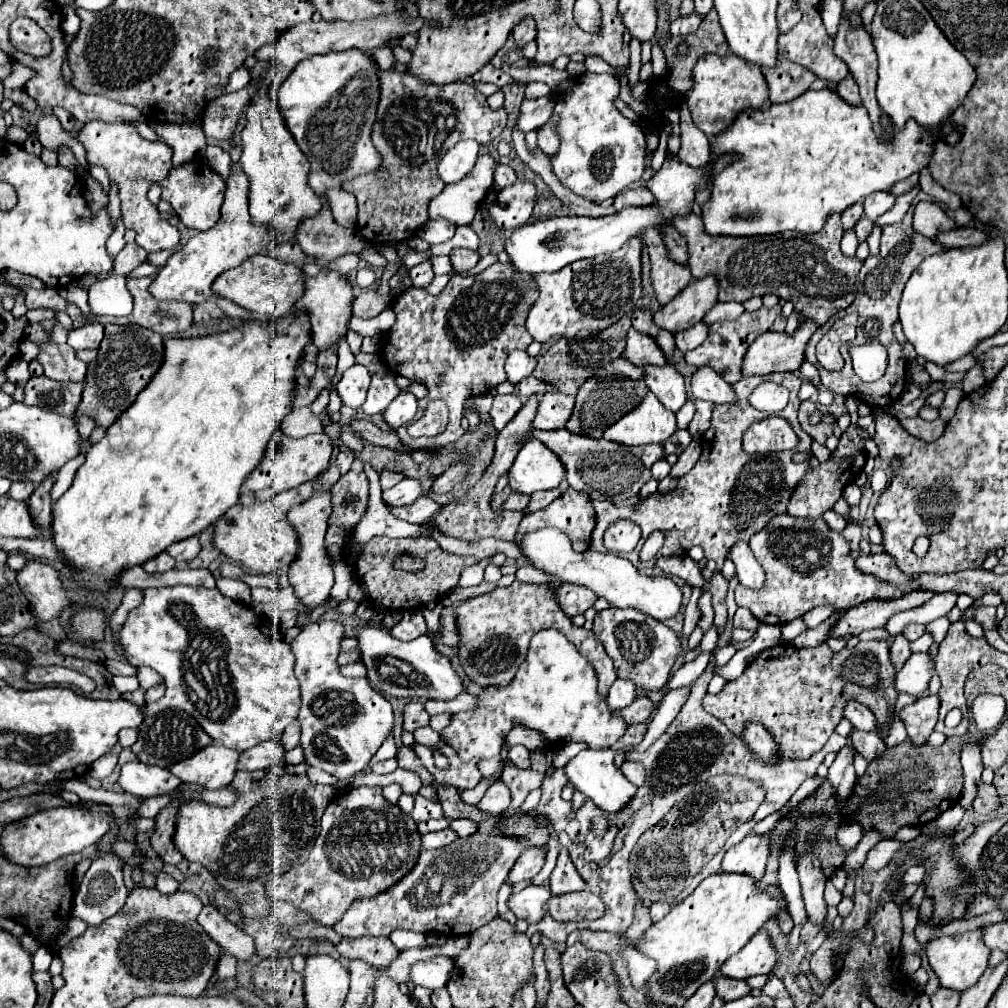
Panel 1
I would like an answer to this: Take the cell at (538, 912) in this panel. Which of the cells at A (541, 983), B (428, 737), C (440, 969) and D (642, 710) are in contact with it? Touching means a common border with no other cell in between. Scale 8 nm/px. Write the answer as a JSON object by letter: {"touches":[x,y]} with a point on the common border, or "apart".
{"A":"apart","B":"apart","C":"apart","D":"apart"}

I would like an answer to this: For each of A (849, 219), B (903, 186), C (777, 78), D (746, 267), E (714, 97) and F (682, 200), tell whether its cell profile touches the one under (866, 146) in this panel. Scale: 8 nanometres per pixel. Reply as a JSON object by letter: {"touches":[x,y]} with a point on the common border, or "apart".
{"A":{"touches":[850,206]},"B":{"touches":[903,179]},"C":{"touches":[791,100]},"D":{"touches":[766,234]},"E":{"touches":[735,118]},"F":{"touches":[722,167]}}

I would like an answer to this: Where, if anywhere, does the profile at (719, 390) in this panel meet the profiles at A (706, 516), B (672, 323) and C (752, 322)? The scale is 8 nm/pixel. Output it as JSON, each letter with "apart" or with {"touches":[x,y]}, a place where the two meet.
{"A":{"touches":[736,398]},"B":"apart","C":{"touches":[716,373]}}

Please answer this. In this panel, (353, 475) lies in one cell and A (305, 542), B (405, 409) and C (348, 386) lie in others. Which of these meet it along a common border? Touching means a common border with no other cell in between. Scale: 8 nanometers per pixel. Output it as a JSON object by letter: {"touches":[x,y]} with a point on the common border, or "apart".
{"A":{"touches":[331,507]},"B":"apart","C":"apart"}

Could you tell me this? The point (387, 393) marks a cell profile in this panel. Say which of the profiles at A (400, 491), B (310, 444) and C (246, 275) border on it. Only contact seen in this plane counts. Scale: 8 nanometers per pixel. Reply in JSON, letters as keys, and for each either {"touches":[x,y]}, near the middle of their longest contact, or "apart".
{"A":"apart","B":"apart","C":"apart"}

